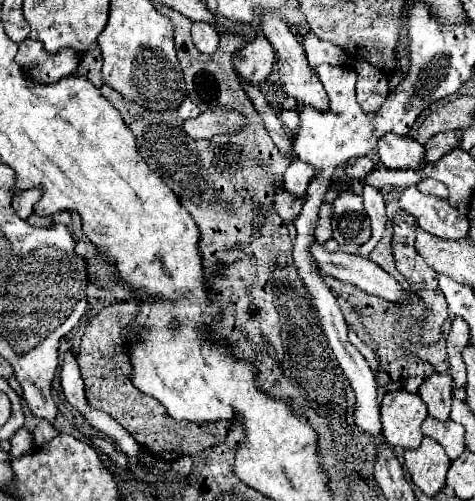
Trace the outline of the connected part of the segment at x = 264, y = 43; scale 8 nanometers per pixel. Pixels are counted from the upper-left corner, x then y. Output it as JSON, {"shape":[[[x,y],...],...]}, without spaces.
{"shape":[[[255,38],[245,48],[233,52],[231,62],[233,70],[237,72],[237,76],[243,78],[243,82],[249,82],[251,86],[261,86],[273,70],[275,52],[269,40]]]}

